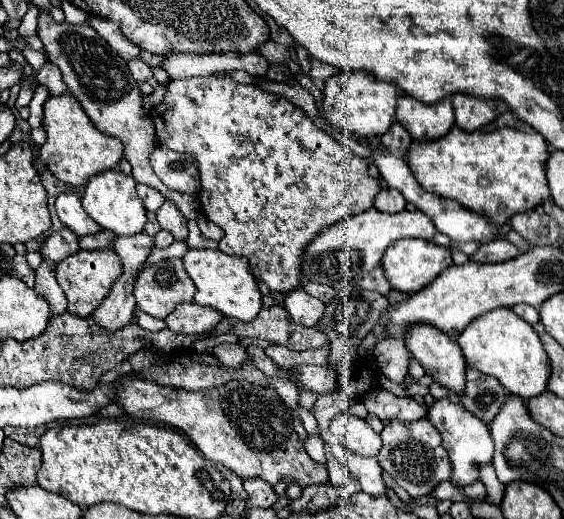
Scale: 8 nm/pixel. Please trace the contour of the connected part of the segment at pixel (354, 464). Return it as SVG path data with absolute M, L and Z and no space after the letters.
M334 450L332 458L342 462L358 478L362 492L366 492L370 496L386 496L382 470L380 470L376 458L362 458L348 450Z

